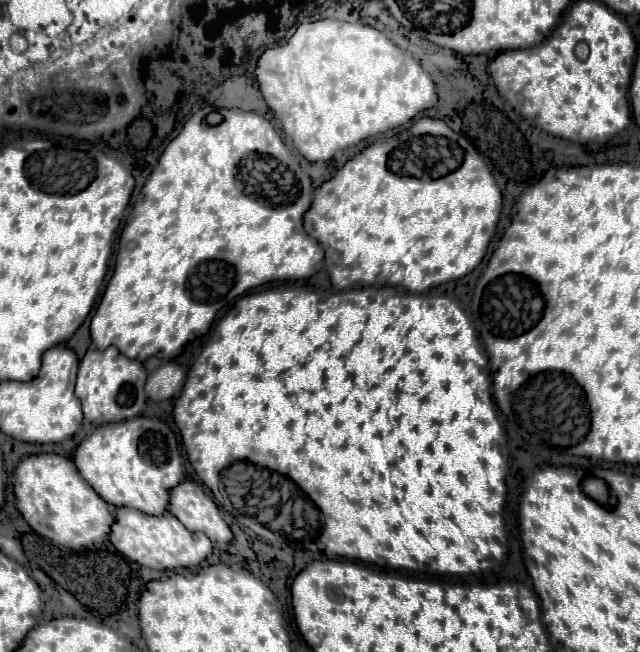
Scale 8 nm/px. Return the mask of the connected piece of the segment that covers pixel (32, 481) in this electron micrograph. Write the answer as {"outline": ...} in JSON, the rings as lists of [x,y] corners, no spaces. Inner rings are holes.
{"outline":[[[58,454],[26,456],[16,466],[14,476],[16,508],[34,532],[72,550],[90,548],[108,540],[110,526],[114,522],[114,512],[110,504],[104,502],[86,484],[86,480],[78,474],[70,458]]]}

